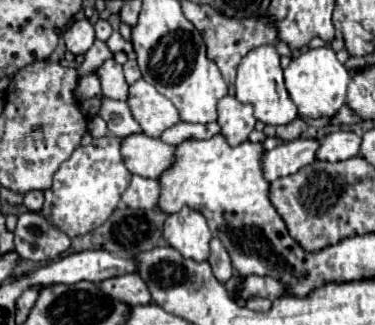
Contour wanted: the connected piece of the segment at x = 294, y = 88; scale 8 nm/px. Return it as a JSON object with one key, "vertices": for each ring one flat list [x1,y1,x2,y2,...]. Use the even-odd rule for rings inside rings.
{"vertices":[[329,45,301,53,285,69,285,87,293,97,293,103,299,107,299,113,303,117,313,117,313,119,331,117,339,111,339,107,347,99,349,79,351,79,351,73,343,67,343,63,339,63,339,59,335,57,335,51]]}

